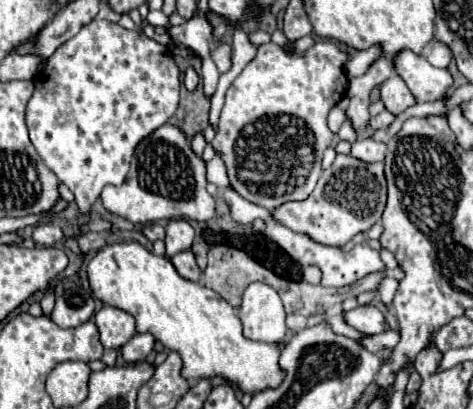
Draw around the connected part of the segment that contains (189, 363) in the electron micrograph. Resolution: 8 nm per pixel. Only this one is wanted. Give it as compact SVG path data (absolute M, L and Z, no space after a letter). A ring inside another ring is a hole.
M136 241L112 243L112 245L102 247L90 259L88 281L90 281L90 289L96 299L100 299L104 305L118 307L136 319L138 333L150 333L166 349L180 353L184 361L182 375L188 381L220 375L232 383L238 383L238 387L244 393L258 393L268 387L278 387L280 381L284 379L284 373L278 367L280 347L276 347L274 343L258 343L258 341L246 339L242 335L242 323L234 307L228 301L224 301L216 291L180 277L168 257L158 257Z

